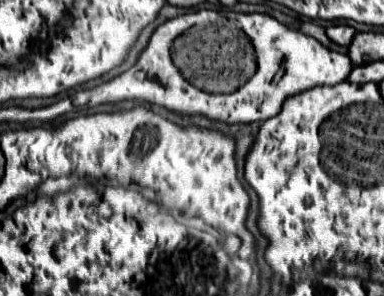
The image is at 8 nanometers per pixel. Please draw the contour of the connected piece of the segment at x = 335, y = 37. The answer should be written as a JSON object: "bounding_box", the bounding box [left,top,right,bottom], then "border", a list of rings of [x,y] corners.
{"bounding_box":[327,25,355,47],"border":[[[335,25],[335,27],[327,27],[327,37],[337,43],[337,45],[343,45],[347,47],[351,43],[355,35],[355,29],[353,27],[347,27],[347,25]]]}

